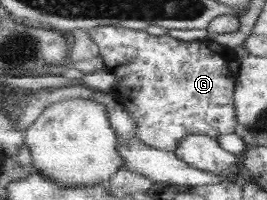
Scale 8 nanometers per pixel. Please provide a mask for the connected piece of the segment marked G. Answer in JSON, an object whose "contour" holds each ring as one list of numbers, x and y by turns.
{"contour":[[97,26,96,28,88,29,87,34,94,41,95,48,98,48,101,58,104,62,104,68,111,71,114,76,120,79,120,84,114,88,113,92,119,95,120,102,128,108,128,112,133,116,136,121,137,137,146,144,157,148,158,150,165,150,170,152,176,152,179,147,180,141,187,136,194,135,208,135,213,137,219,137,223,134,232,134,236,132,237,124,237,112,235,107,235,88,238,83,238,70,241,67,240,64,240,52,238,50,233,51,228,48,224,48,221,52,214,52,206,46,207,39,197,40,194,42,184,42,177,38,172,38,167,34,162,36,153,36,146,31,132,30,131,28,124,28,119,26]]}

